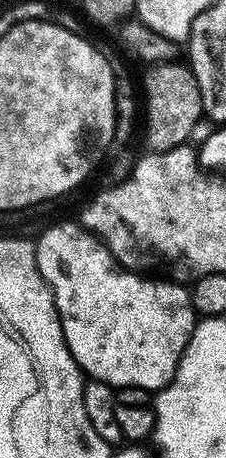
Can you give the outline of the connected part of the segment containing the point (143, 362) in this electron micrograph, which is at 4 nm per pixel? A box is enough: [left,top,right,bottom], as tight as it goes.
[34,221,196,393]

